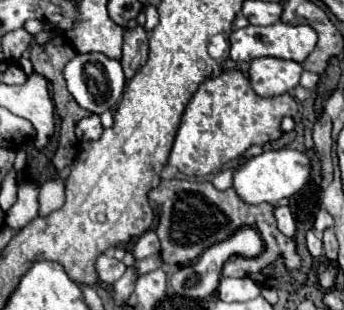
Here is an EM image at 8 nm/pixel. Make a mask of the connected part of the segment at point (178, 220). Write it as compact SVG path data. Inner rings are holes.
M179 179L161 181L161 185L149 193L149 199L159 205L159 211L163 215L163 225L161 225L161 217L157 223L157 235L163 245L161 257L169 265L171 263L187 265L189 261L195 261L209 245L229 239L241 227L253 227L261 235L263 253L249 259L247 257L229 259L223 267L223 277L247 277L251 273L261 271L265 265L273 263L279 255L285 257L287 269L297 269L301 265L301 259L295 251L295 241L291 237L285 237L277 229L273 205L245 205L233 193L233 189L227 189L225 193L221 193L213 189L209 181L179 181Z

